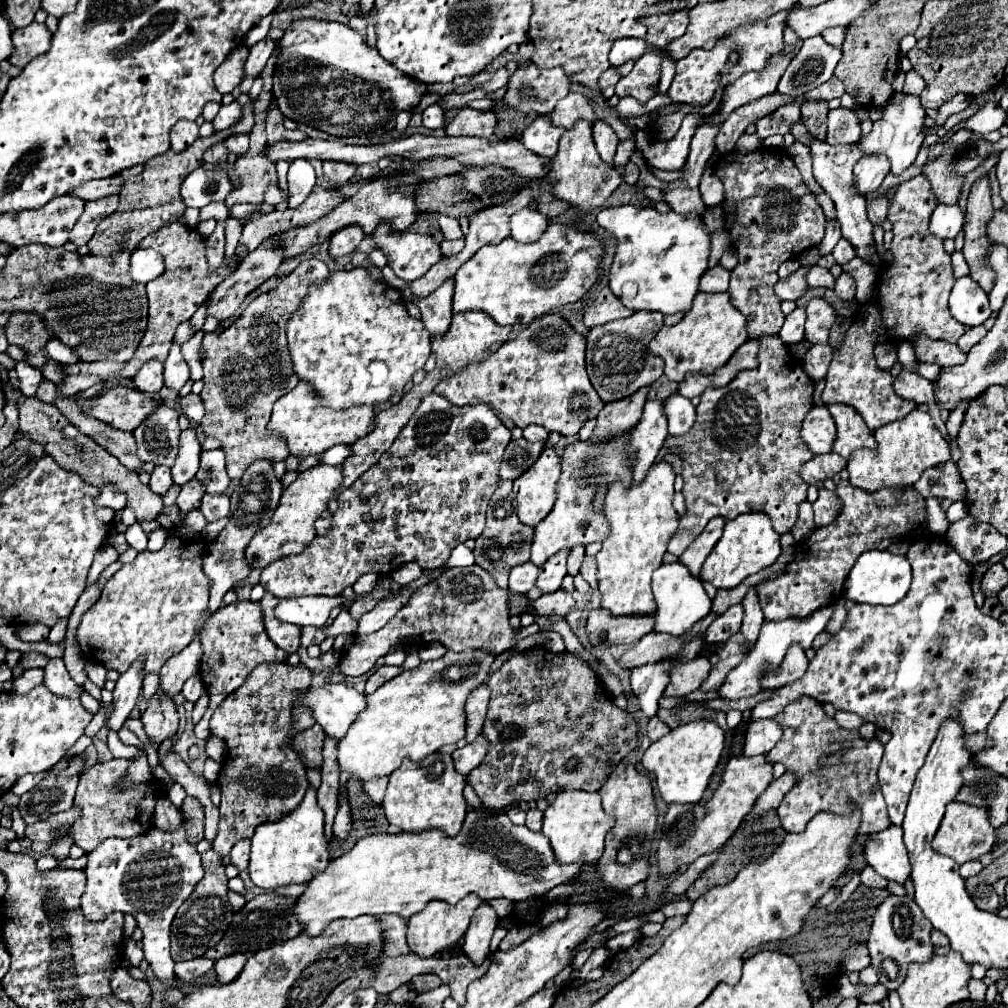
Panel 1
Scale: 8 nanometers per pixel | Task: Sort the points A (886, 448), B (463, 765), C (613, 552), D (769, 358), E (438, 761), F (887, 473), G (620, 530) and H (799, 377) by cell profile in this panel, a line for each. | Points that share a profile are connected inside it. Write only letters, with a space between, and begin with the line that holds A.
A F
B
C G
D H
E

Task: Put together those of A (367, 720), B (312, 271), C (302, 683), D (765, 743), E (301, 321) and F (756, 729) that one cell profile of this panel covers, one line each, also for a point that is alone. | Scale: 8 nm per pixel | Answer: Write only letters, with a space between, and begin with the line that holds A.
A
B
C
D F
E

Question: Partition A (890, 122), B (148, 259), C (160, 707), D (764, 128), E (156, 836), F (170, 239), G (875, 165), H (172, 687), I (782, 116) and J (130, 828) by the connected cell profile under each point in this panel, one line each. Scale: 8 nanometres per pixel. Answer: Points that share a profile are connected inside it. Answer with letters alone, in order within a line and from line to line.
A
B
C
D I
E
F
G
H
J

